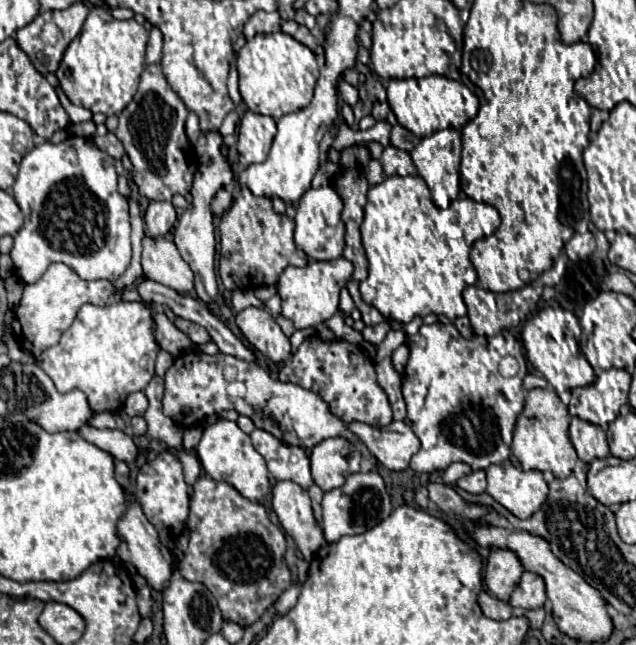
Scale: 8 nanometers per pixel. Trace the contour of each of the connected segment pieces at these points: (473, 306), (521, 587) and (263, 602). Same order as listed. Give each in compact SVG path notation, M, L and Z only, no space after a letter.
M536 278L534 282L528 282L528 286L524 286L524 290L516 290L516 292L504 292L504 294L496 294L490 290L484 290L482 286L468 286L462 296L466 302L467 316L470 320L472 330L480 336L494 336L500 330L508 330L514 326L520 326L526 320L528 314L532 314L532 310L536 308L536 302L540 300L544 288L544 280Z
M524 572L520 578L520 584L516 586L510 604L514 608L526 608L526 610L534 610L534 608L542 608L546 602L546 592L544 592L544 580L538 574L532 572Z
M200 476L190 500L190 546L178 564L180 576L200 582L218 600L224 620L250 626L290 588L292 574L284 562L284 532L270 522L266 508L240 496L230 484Z

